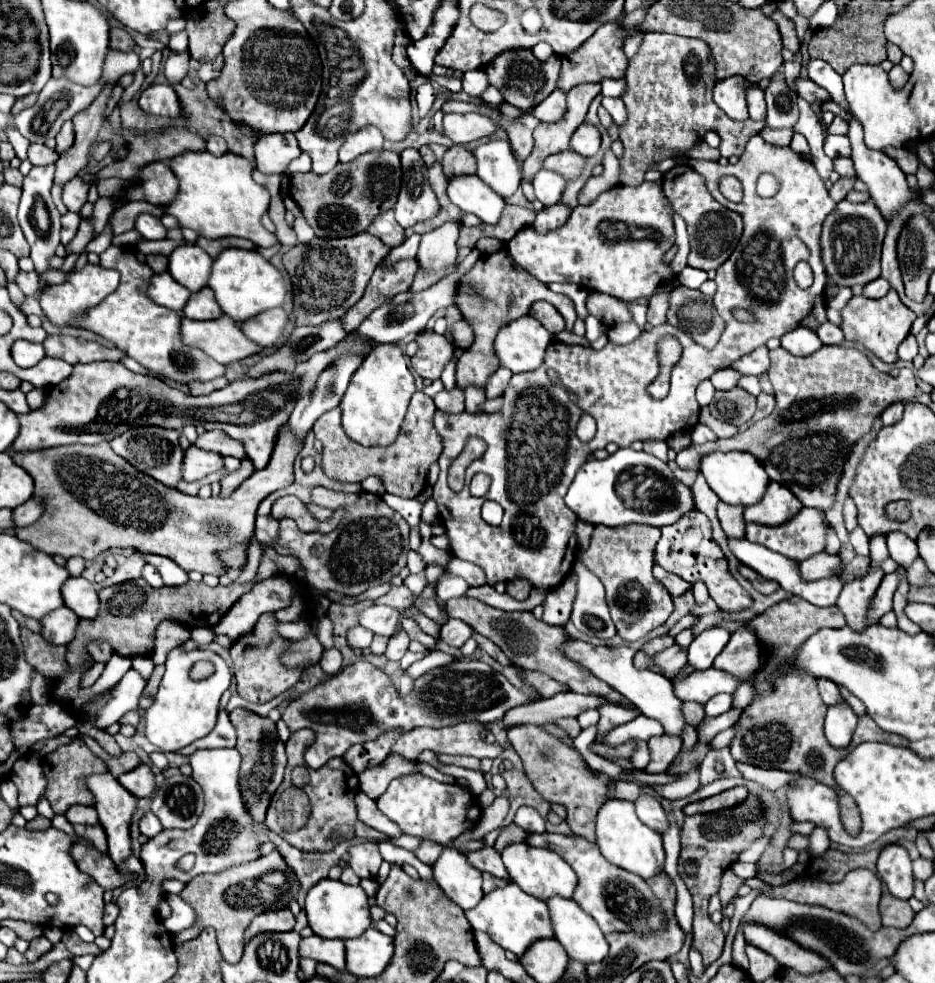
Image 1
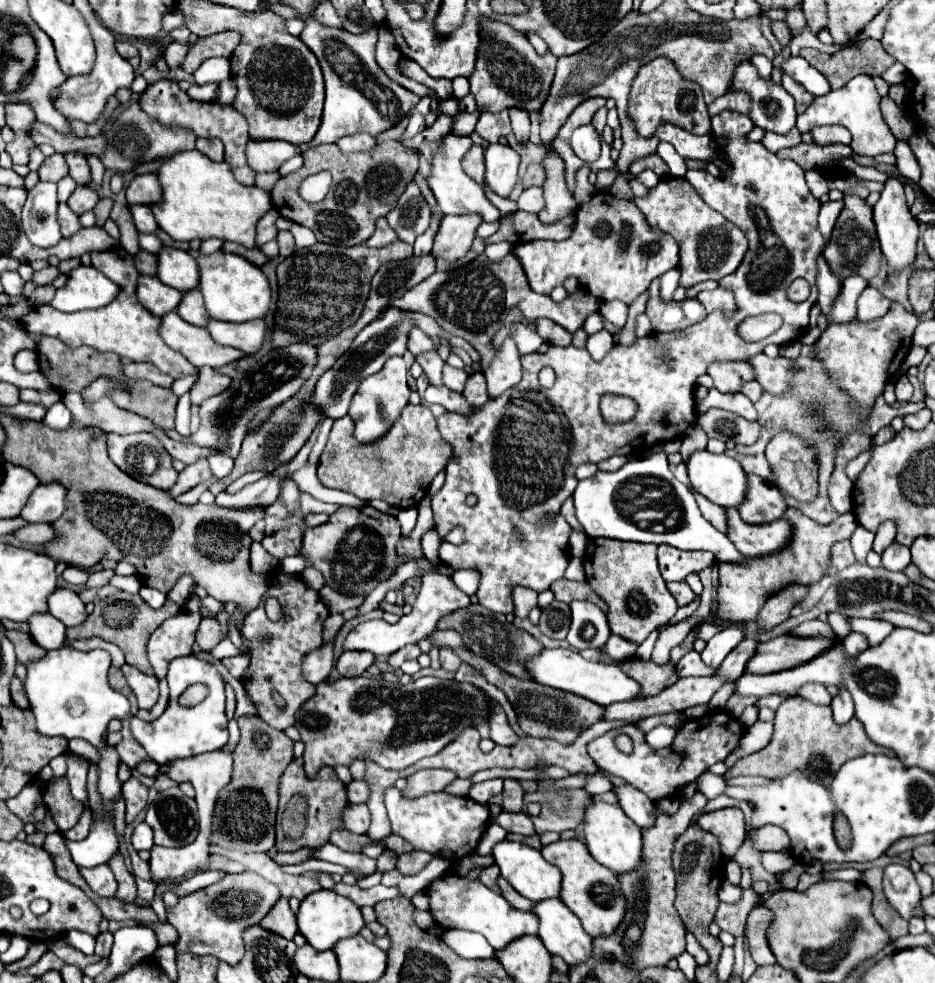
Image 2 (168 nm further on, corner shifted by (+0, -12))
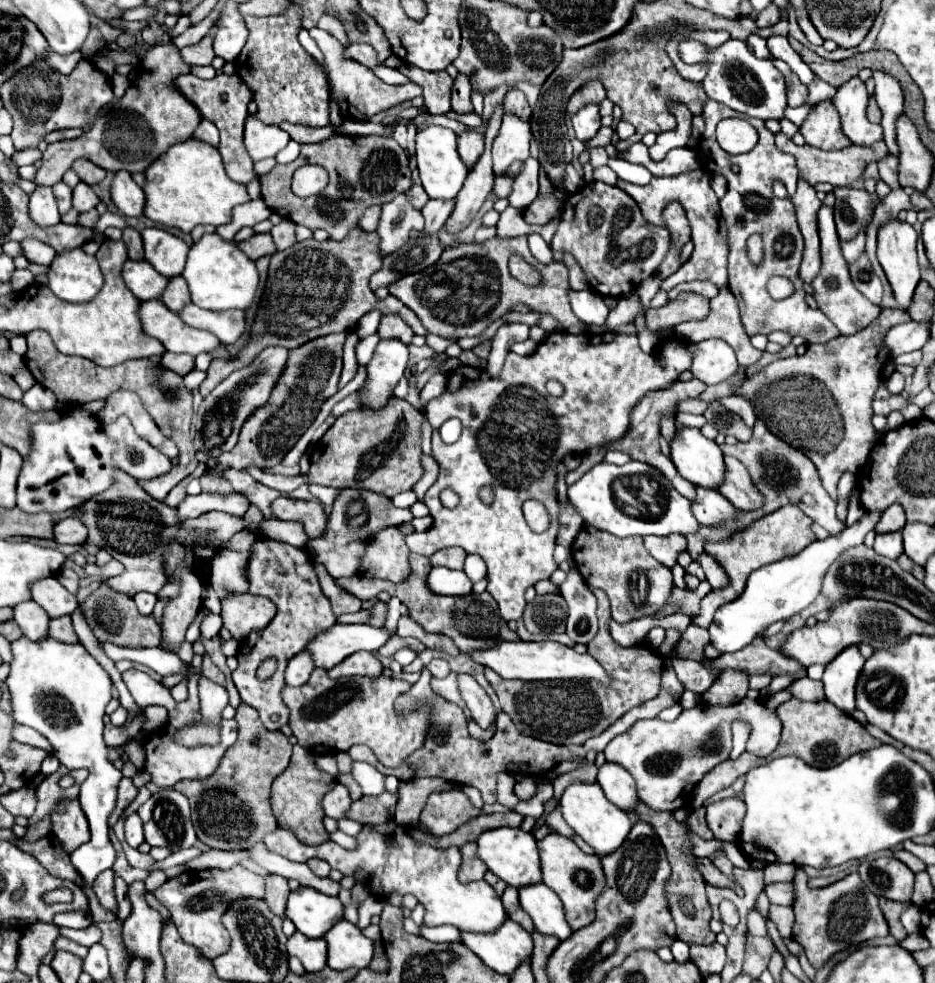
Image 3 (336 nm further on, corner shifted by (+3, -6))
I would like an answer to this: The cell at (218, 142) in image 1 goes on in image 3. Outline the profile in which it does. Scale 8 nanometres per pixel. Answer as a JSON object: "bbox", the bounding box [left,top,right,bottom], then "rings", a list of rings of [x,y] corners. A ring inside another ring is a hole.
{"bbox":[193,120,219,146],"rings":[[[201,120],[201,124],[197,126],[197,130],[195,130],[193,136],[199,138],[199,140],[205,140],[205,142],[211,142],[213,146],[219,144],[219,130],[217,130],[217,126],[215,126],[213,122],[209,122],[209,120]]]}

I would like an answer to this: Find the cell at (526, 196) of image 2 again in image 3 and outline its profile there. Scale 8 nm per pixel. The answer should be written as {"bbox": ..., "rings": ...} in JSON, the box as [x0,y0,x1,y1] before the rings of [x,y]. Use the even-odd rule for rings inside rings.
{"bbox":[509,158,539,208],"rings":[[[529,158],[523,170],[513,178],[513,192],[509,196],[511,206],[527,208],[537,198],[537,170],[539,162],[535,158]]]}

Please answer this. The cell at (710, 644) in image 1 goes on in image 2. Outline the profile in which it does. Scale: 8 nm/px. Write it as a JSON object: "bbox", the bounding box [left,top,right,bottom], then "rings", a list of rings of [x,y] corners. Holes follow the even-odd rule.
{"bbox":[700,626,744,668],"rings":[[[728,626],[722,632],[718,632],[714,638],[706,642],[706,648],[700,652],[702,662],[710,668],[718,668],[722,660],[728,656],[728,652],[744,638],[744,632],[736,626]]]}

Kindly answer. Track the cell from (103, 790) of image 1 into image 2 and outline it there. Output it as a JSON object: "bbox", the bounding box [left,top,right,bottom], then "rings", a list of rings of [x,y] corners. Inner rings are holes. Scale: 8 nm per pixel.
{"bbox":[66,754,88,802],"rings":[[[72,754],[67,758],[67,772],[66,776],[70,785],[72,796],[80,802],[88,800],[87,788],[87,773],[88,773],[88,760],[86,762],[76,762]]]}

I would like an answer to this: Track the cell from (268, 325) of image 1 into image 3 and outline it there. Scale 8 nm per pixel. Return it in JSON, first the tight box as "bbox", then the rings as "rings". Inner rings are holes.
{"bbox":[179,304,245,344],"rings":[[[195,304],[183,306],[179,318],[193,328],[215,334],[223,344],[233,344],[245,330],[245,312],[241,310],[205,310]]]}

